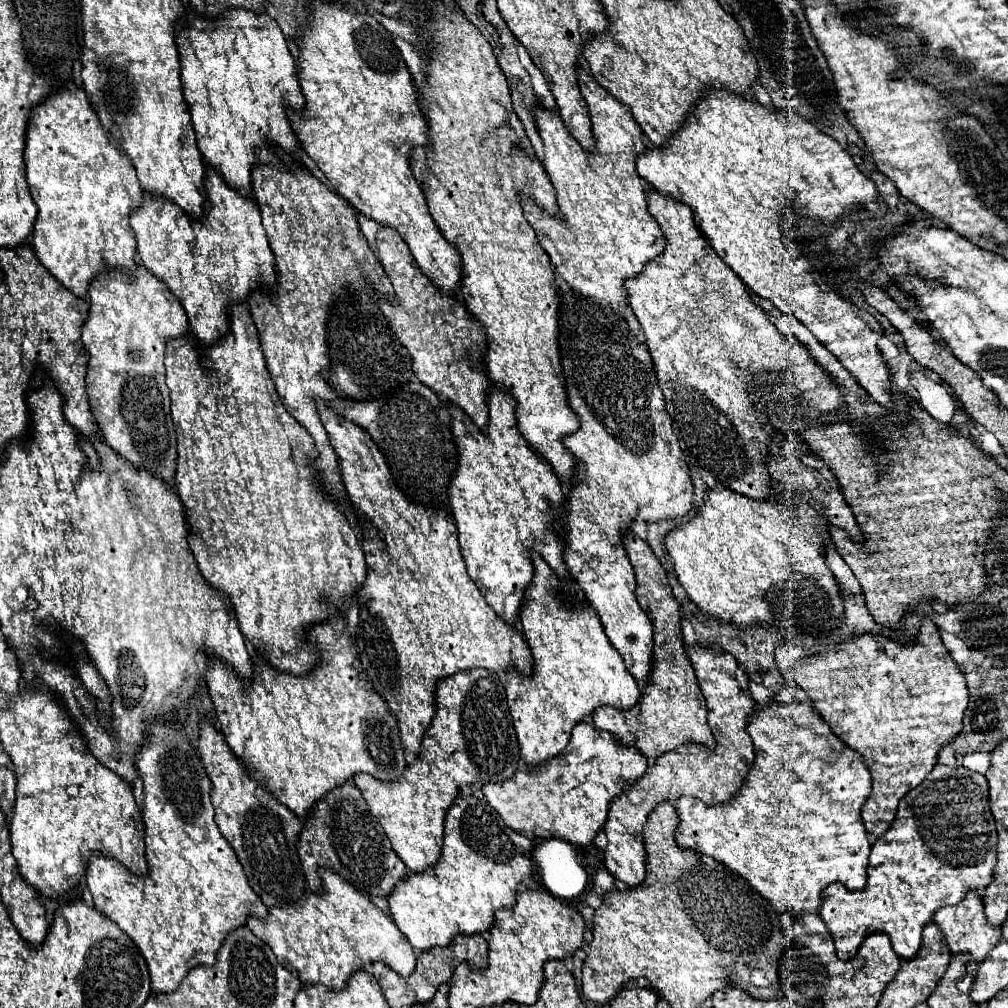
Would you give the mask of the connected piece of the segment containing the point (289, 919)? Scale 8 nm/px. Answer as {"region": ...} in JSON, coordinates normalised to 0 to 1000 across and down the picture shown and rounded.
{"region":[[[317,861],[317,871],[321,885],[304,885],[296,895],[284,899],[268,899],[264,911],[246,911],[246,921],[258,933],[262,933],[272,942],[274,950],[278,950],[282,958],[288,958],[288,962],[292,962],[302,976],[321,976],[327,982],[339,982],[351,962],[367,960],[369,954],[381,954],[395,966],[407,968],[413,958],[413,948],[407,935],[401,931],[401,927],[397,927],[389,911],[373,901],[373,897],[367,891],[359,889],[347,875],[343,875],[335,867],[329,867],[329,863]]]}

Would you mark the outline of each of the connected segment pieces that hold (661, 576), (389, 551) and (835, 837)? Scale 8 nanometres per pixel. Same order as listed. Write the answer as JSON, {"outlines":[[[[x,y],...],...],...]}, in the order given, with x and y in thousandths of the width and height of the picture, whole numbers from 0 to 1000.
{"outlines":[[[[629,528],[617,530],[619,546],[631,567],[631,595],[643,609],[649,625],[647,667],[637,685],[635,696],[627,704],[611,704],[609,700],[595,700],[587,706],[589,720],[609,728],[615,738],[631,740],[641,752],[653,752],[659,746],[671,744],[679,736],[694,736],[708,742],[708,730],[700,716],[700,698],[692,683],[688,663],[679,649],[679,635],[675,625],[675,601],[667,591],[667,583],[655,562],[655,556],[645,542]]],[[[313,397],[317,417],[327,433],[327,442],[331,444],[337,460],[337,470],[345,498],[351,504],[353,514],[359,522],[359,546],[363,550],[363,575],[355,585],[357,617],[353,625],[353,639],[357,645],[357,655],[365,667],[367,677],[373,687],[383,694],[389,708],[395,712],[399,738],[415,748],[419,730],[429,716],[433,706],[431,683],[433,675],[452,669],[454,665],[484,663],[488,667],[512,661],[518,669],[528,667],[526,641],[522,639],[516,623],[500,617],[480,595],[470,575],[462,567],[460,554],[454,542],[454,526],[442,506],[417,502],[405,498],[397,484],[393,482],[389,468],[385,466],[383,454],[377,450],[373,438],[367,431],[353,423],[351,419],[335,413],[323,397]]],[[[766,694],[766,698],[750,700],[744,708],[740,726],[748,736],[750,752],[732,788],[722,796],[708,800],[700,800],[687,790],[671,794],[675,817],[673,823],[669,823],[669,831],[673,839],[687,841],[714,853],[742,873],[752,887],[764,893],[768,903],[784,905],[786,909],[812,905],[815,883],[825,875],[833,875],[841,883],[855,883],[859,879],[863,849],[863,833],[853,810],[853,802],[865,786],[865,772],[859,756],[849,748],[849,744],[827,730],[823,720],[815,716],[813,708],[800,698],[786,700]]]]}

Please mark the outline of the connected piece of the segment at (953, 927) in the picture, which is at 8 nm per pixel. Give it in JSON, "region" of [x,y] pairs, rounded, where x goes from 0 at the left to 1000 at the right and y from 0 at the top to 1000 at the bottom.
{"region":[[[964,885],[958,887],[954,895],[946,897],[946,899],[937,899],[933,903],[929,903],[929,911],[927,915],[933,919],[940,940],[944,946],[964,946],[968,950],[968,954],[974,954],[978,950],[978,946],[992,935],[994,931],[994,923],[990,919],[984,919],[978,913],[976,907],[976,897],[974,897],[974,887],[972,885]]]}

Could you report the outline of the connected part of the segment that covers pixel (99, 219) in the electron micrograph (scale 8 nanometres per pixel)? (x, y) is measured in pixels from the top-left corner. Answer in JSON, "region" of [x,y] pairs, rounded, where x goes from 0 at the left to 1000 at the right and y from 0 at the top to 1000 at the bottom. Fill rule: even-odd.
{"region":[[[71,77],[30,109],[24,159],[30,192],[38,202],[38,216],[32,230],[36,254],[69,290],[79,296],[85,294],[89,278],[105,264],[127,268],[135,264],[135,238],[129,226],[129,212],[139,204],[143,188],[129,157],[111,143],[111,137],[103,125],[99,125],[83,87],[75,85]]]}

